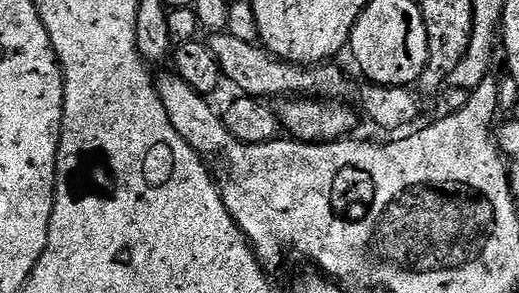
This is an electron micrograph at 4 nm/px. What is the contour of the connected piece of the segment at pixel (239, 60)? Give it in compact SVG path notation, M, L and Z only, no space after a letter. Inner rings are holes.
M216 33L207 40L208 48L218 61L220 74L237 87L237 92L261 101L271 100L271 95L279 97L340 97L347 89L348 83L336 65L301 65L285 63L275 55L264 50L256 43L238 41L238 37L227 33Z

